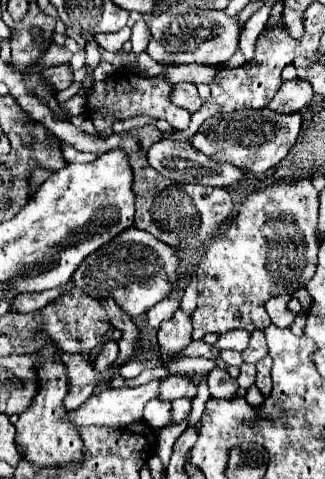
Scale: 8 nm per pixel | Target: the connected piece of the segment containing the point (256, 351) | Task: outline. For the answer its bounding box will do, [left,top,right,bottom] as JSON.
[242,330,268,364]

